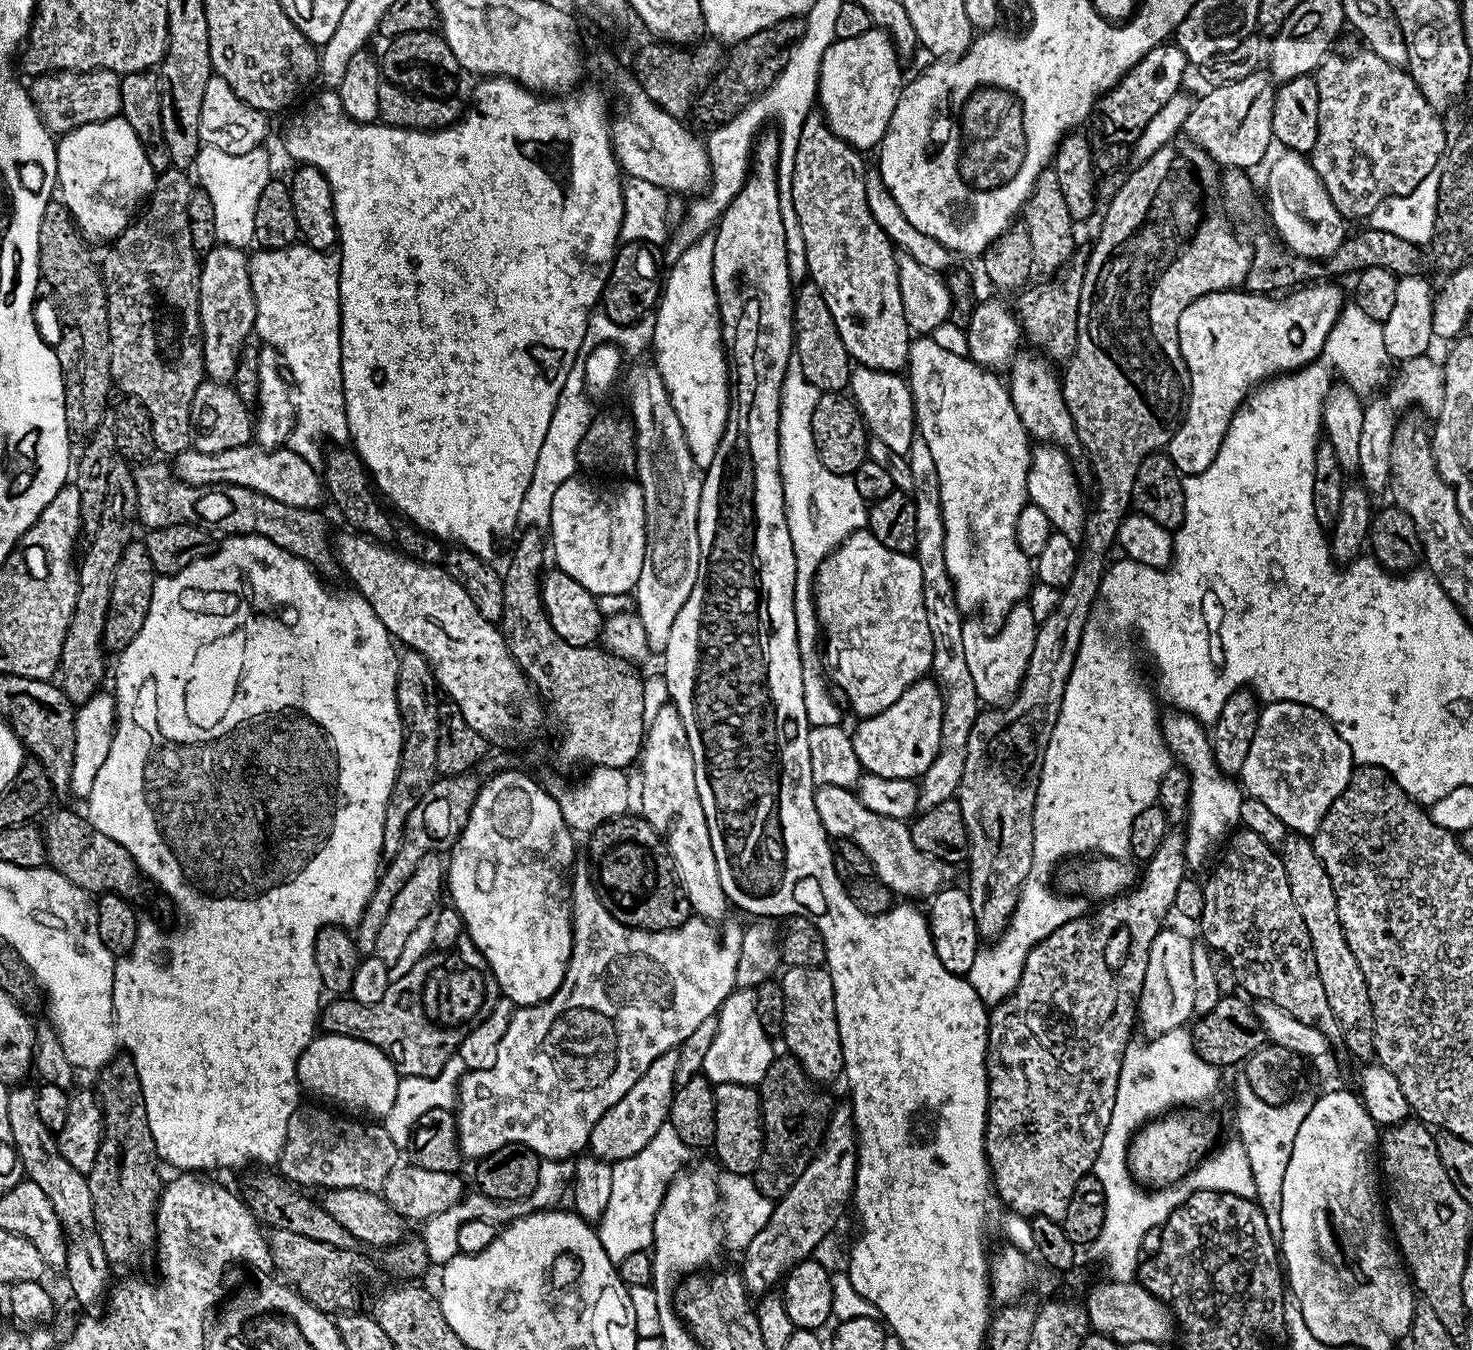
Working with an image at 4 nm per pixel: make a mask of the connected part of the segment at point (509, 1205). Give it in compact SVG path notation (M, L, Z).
M541 1159L538 1172L538 1184L534 1193L524 1199L516 1200L494 1200L483 1195L478 1190L470 1190L460 1203L455 1204L441 1214L432 1215L423 1223L421 1237L424 1239L429 1263L443 1266L459 1253L458 1230L468 1221L489 1221L497 1226L506 1226L515 1220L519 1220L530 1213L547 1211L557 1207L563 1196L567 1195L572 1181L576 1175L576 1163L573 1159L545 1160Z

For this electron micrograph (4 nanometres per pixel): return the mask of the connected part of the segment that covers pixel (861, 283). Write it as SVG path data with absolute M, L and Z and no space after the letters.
M809 114L804 120L802 126L802 134L798 138L798 150L794 158L794 174L792 175L792 183L790 191L790 203L792 213L798 218L798 226L802 230L802 242L806 242L806 262L808 263L808 276L811 283L818 286L818 290L822 294L822 298L826 298L826 306L830 306L830 314L834 314L834 326L838 326L838 334L842 334L842 346L846 346L849 357L859 367L873 368L874 370L882 370L883 372L899 373L901 369L907 365L908 349L910 347L910 329L904 311L902 310L901 291L898 290L898 268L896 266L896 252L891 240L878 226L878 222L874 222L874 214L870 214L870 197L868 197L868 184L864 181L864 160L857 149L852 148L842 138L838 138L824 122L823 115Z

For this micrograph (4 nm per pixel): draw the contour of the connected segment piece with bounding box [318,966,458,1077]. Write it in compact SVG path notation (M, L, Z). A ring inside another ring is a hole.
M414 966L406 974L402 974L402 978L391 981L389 983L386 994L382 998L382 1002L374 1002L373 1004L363 1004L357 1000L351 998L332 998L323 1005L322 1011L318 1017L318 1024L321 1029L327 1035L330 1036L349 1036L350 1038L358 1038L362 1042L370 1042L370 1046L378 1046L378 1050L382 1050L390 1058L390 1062L400 1073L401 1077L405 1076L436 1076L442 1066L445 1065L446 1060L436 1060L436 1058L450 1058L452 1055L458 1052L452 1044L444 1044L448 1042L450 1038L446 1036L444 1040L444 1032L440 1034L434 1034L434 1030L424 1030L428 1026L424 1026L424 1018L418 1014L418 1010L410 1004L410 1000L406 996L418 996L418 988L420 988L420 982L422 982L422 976L424 976L426 968L419 968Z

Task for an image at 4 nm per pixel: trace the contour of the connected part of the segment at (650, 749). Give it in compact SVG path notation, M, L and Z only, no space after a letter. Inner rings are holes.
M670 702L664 704L654 719L647 723L639 768L639 811L673 856L676 877L689 899L693 913L709 922L723 921L723 916L730 912L730 905L726 890L722 890L722 878L718 878L718 862L714 862L714 846L710 843L702 798L698 798L698 782L694 782L694 754L690 754L690 742L686 738L686 726L682 726L682 714L678 714Z

